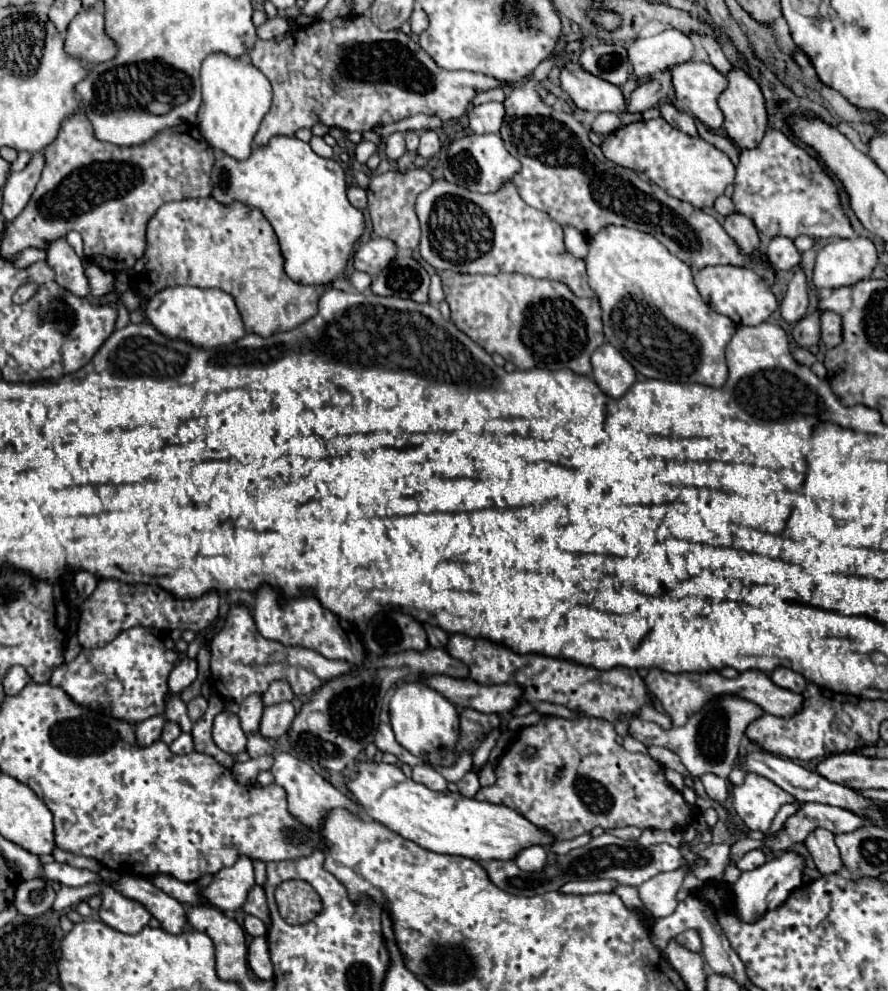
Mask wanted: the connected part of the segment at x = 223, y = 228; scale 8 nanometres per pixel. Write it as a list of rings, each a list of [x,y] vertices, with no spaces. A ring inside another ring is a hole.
[[[213,197],[169,201],[161,205],[155,211],[155,217],[151,217],[147,223],[147,249],[143,255],[143,271],[139,273],[135,289],[141,293],[143,301],[149,301],[157,291],[173,285],[217,287],[229,293],[237,303],[245,331],[259,337],[271,337],[275,333],[295,329],[295,325],[301,325],[313,317],[321,295],[319,287],[299,285],[287,277],[275,231],[259,209],[239,201],[233,201],[231,205],[219,205]]]

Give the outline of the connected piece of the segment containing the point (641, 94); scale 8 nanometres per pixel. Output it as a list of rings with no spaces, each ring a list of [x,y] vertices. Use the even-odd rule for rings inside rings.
[[[661,71],[659,75],[641,83],[633,91],[631,99],[627,101],[627,111],[643,113],[645,109],[657,107],[661,101],[665,101],[669,91],[671,91],[671,71]]]

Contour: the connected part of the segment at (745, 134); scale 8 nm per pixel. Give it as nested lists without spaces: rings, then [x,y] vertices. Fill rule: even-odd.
[[[739,69],[731,71],[727,75],[727,79],[729,79],[729,87],[719,97],[719,109],[725,115],[723,127],[729,135],[729,139],[739,149],[755,149],[755,147],[759,147],[759,141],[763,139],[763,135],[767,131],[767,111],[765,111],[765,101],[763,101],[761,89],[757,87],[757,83],[751,77],[747,77]]]

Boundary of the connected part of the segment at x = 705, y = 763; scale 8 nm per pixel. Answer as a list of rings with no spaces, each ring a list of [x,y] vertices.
[[[725,695],[725,697],[717,697],[717,699],[709,701],[701,709],[701,713],[695,713],[683,727],[671,727],[669,731],[661,729],[655,723],[633,717],[629,721],[629,735],[647,747],[651,747],[651,745],[669,747],[673,753],[677,753],[681,757],[681,763],[687,767],[687,771],[695,779],[701,779],[703,773],[715,773],[717,777],[729,777],[747,725],[761,715],[763,715],[763,709],[759,705],[745,701],[741,697]]]

